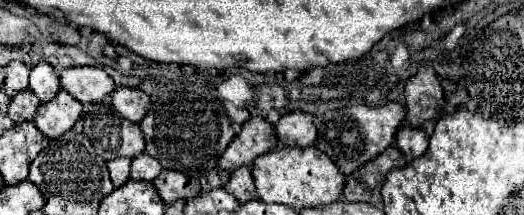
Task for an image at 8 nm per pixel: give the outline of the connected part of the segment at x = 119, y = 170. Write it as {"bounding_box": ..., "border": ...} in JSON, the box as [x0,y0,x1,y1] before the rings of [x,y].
{"bounding_box":[107,158,131,188],"border":[[[115,158],[115,160],[107,162],[111,182],[115,188],[123,186],[129,180],[129,164],[131,164],[131,158]]]}

